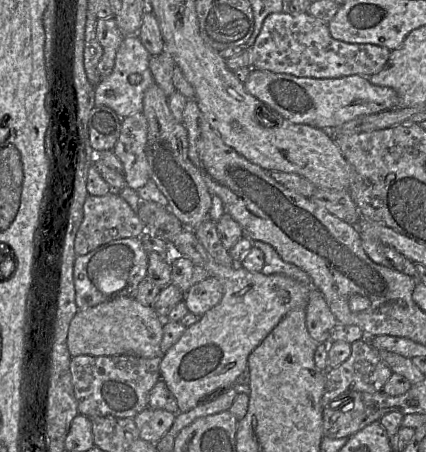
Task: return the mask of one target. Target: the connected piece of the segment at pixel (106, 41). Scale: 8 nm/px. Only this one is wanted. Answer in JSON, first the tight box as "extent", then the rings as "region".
{"extent":[95,18,123,79],"region":[[[114,18],[98,19],[95,24],[96,39],[102,47],[102,55],[98,63],[101,79],[107,77],[114,66],[117,50],[123,40]]]}

